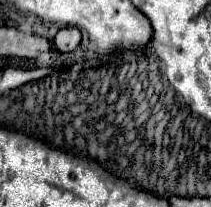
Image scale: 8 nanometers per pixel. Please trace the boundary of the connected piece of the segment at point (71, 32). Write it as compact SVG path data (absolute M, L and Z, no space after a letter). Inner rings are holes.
M63 27L59 29L59 33L55 35L55 47L59 51L73 51L81 41L81 31L77 27Z

